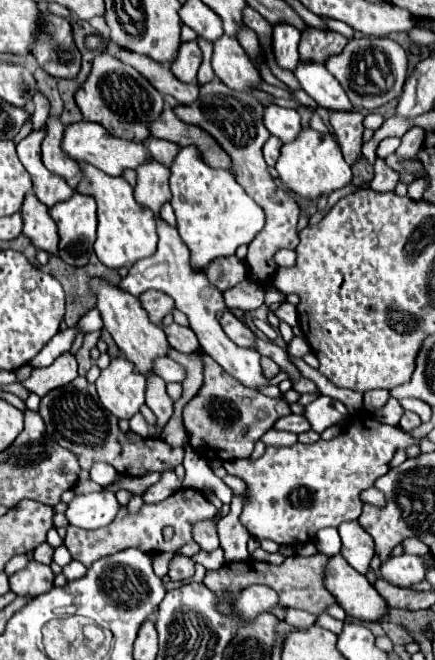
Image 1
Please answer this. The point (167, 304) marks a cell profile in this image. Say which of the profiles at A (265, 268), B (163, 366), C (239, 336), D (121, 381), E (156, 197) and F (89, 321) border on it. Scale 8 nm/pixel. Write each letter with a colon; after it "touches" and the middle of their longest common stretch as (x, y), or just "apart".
A: apart
B: apart
C: apart
D: apart
E: apart
F: apart

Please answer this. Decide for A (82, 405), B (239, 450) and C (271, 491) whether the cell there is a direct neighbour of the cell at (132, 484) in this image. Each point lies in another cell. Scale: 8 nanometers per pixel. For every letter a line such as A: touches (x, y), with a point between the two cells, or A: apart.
A: touches (140, 476)
B: apart
C: apart

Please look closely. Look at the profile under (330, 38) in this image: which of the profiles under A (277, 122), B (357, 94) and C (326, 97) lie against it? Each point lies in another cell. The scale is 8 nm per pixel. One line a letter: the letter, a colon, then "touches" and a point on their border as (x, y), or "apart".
A: apart
B: touches (337, 54)
C: touches (311, 62)

